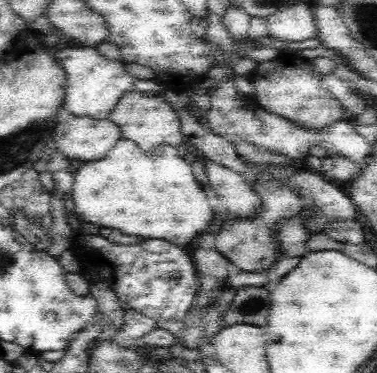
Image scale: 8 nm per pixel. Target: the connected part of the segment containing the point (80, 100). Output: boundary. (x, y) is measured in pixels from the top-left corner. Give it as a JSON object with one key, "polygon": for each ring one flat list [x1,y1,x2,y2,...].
{"polygon":[[67,47,53,54,66,74,66,87,62,108,77,116,88,116,97,120,108,119,126,92,157,92,162,84,156,75,140,79,129,75,123,63,110,60,97,51,97,47]]}

